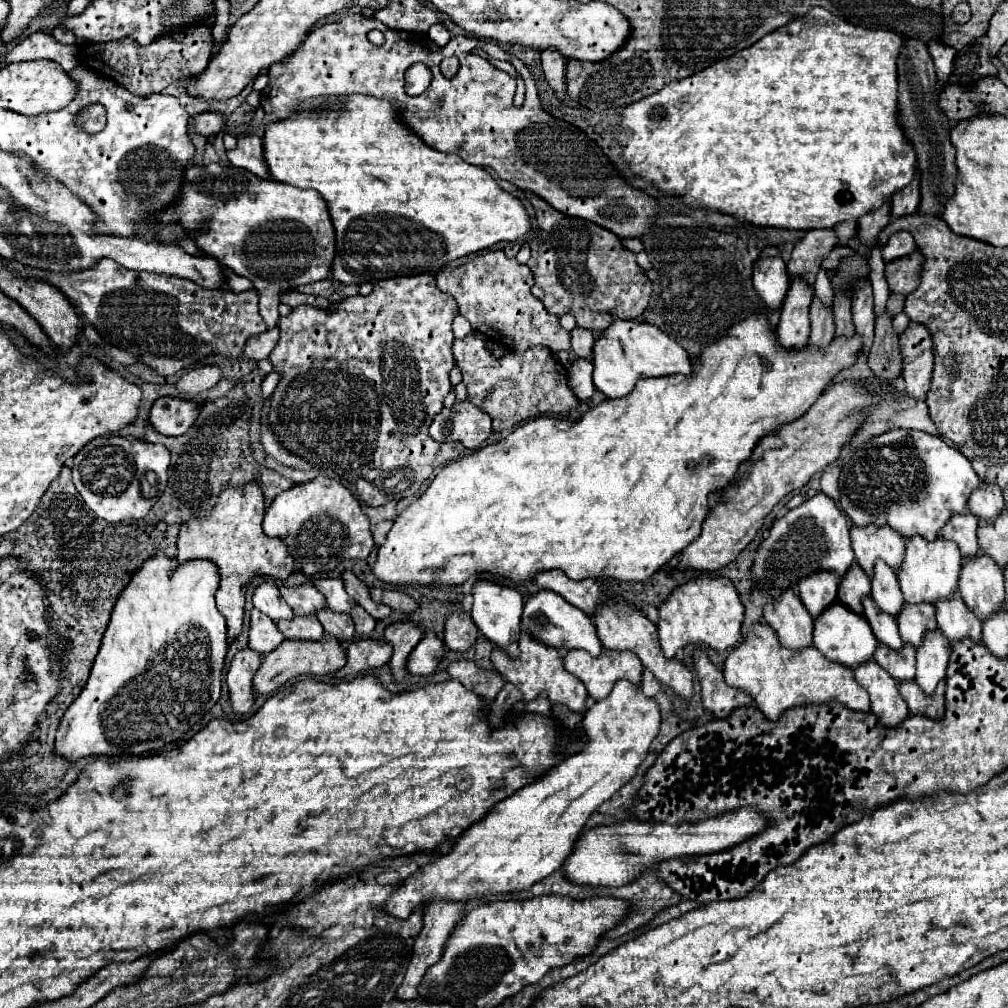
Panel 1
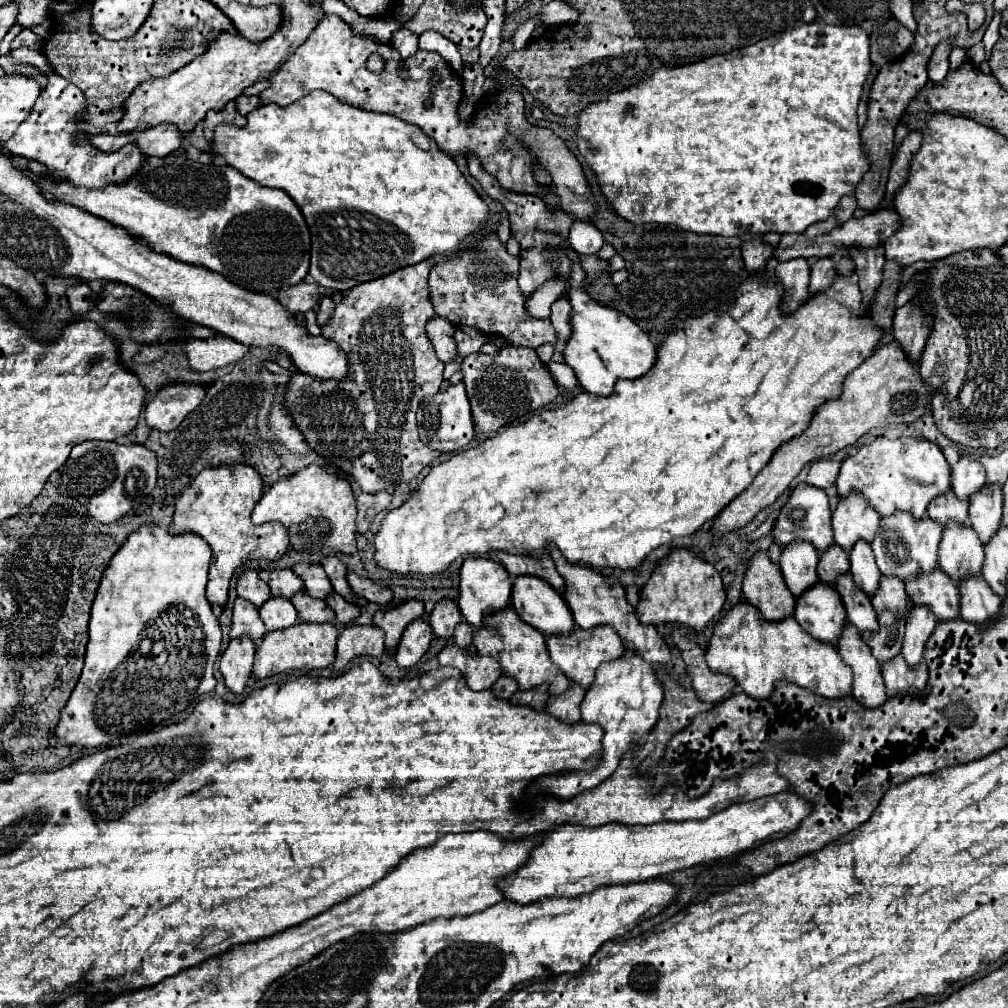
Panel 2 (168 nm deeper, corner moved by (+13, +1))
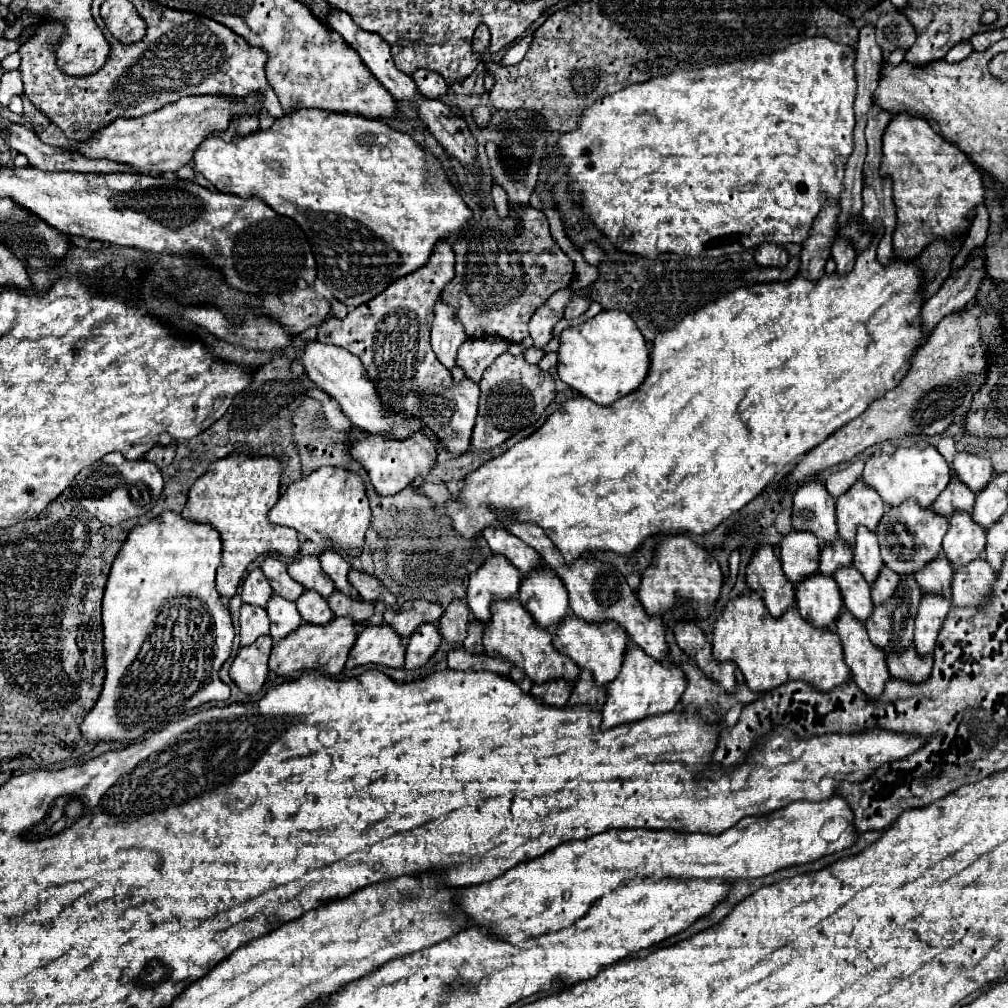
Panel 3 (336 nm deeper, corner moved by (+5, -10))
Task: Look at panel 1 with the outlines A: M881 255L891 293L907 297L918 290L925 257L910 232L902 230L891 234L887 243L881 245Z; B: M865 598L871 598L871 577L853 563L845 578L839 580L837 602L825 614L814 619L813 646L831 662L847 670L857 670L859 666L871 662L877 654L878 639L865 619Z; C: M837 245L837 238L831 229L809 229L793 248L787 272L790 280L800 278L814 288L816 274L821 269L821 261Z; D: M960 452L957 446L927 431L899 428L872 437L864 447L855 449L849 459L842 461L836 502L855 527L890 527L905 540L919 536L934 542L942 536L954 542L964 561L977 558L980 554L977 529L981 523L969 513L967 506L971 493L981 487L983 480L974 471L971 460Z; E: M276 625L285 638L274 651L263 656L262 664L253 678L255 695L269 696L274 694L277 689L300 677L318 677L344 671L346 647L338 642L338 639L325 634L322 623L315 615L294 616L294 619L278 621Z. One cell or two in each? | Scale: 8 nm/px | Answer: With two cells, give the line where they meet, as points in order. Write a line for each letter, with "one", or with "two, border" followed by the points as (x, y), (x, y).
A: two, border (917, 248), (908, 254), (896, 257), (885, 263)
B: two, border (837, 602), (839, 601), (851, 612), (863, 617)
C: one
D: two, border (968, 512), (957, 513), (941, 529), (941, 535)
E: two, border (325, 634), (318, 640), (284, 638)

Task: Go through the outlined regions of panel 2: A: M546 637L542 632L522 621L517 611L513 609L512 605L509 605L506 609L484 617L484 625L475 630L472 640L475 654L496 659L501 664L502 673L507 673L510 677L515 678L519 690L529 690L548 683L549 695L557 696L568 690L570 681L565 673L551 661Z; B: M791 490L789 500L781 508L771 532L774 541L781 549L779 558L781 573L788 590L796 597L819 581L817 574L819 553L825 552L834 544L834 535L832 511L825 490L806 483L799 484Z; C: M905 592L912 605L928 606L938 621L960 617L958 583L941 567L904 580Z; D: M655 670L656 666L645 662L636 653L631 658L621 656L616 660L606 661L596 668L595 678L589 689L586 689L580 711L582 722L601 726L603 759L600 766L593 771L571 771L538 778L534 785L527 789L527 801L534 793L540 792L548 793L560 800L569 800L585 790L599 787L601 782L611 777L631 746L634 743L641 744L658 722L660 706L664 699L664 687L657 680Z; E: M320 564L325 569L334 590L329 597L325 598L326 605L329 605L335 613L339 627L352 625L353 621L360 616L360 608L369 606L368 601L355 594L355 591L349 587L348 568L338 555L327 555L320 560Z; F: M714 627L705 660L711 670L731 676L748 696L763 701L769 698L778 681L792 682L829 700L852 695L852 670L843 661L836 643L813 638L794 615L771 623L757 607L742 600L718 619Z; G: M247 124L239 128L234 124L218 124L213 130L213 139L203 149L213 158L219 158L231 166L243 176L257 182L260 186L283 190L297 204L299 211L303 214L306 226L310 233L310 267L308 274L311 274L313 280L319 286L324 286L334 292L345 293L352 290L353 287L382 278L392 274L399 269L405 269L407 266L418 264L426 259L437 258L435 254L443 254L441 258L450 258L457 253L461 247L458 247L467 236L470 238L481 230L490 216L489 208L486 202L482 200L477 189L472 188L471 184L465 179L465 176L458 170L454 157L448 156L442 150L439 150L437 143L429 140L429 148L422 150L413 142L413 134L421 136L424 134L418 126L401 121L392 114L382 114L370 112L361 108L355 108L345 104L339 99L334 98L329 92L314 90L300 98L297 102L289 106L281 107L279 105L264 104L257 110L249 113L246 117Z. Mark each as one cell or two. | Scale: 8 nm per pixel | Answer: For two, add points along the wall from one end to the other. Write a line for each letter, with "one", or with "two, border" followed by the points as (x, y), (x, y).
A: one
B: two, border (781, 549), (788, 542), (799, 538), (807, 539), (818, 553)
C: one
D: one
E: two, border (334, 591), (347, 600), (360, 607)
F: one
G: one

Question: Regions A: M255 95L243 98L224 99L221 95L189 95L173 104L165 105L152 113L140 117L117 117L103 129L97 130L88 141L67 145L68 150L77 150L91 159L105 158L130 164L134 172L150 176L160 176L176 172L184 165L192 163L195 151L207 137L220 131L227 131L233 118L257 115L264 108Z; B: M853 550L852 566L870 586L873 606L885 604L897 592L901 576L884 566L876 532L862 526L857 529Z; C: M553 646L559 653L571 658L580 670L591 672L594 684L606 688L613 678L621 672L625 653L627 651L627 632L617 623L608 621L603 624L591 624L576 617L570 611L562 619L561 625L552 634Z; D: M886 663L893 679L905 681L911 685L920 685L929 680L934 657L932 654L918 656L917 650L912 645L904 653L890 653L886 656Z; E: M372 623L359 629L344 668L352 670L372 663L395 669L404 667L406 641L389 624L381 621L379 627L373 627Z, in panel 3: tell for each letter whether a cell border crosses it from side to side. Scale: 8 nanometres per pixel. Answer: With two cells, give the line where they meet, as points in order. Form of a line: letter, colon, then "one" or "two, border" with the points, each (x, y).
A: one
B: two, border (884, 566), (877, 576), (870, 586)
C: one
D: one
E: one

